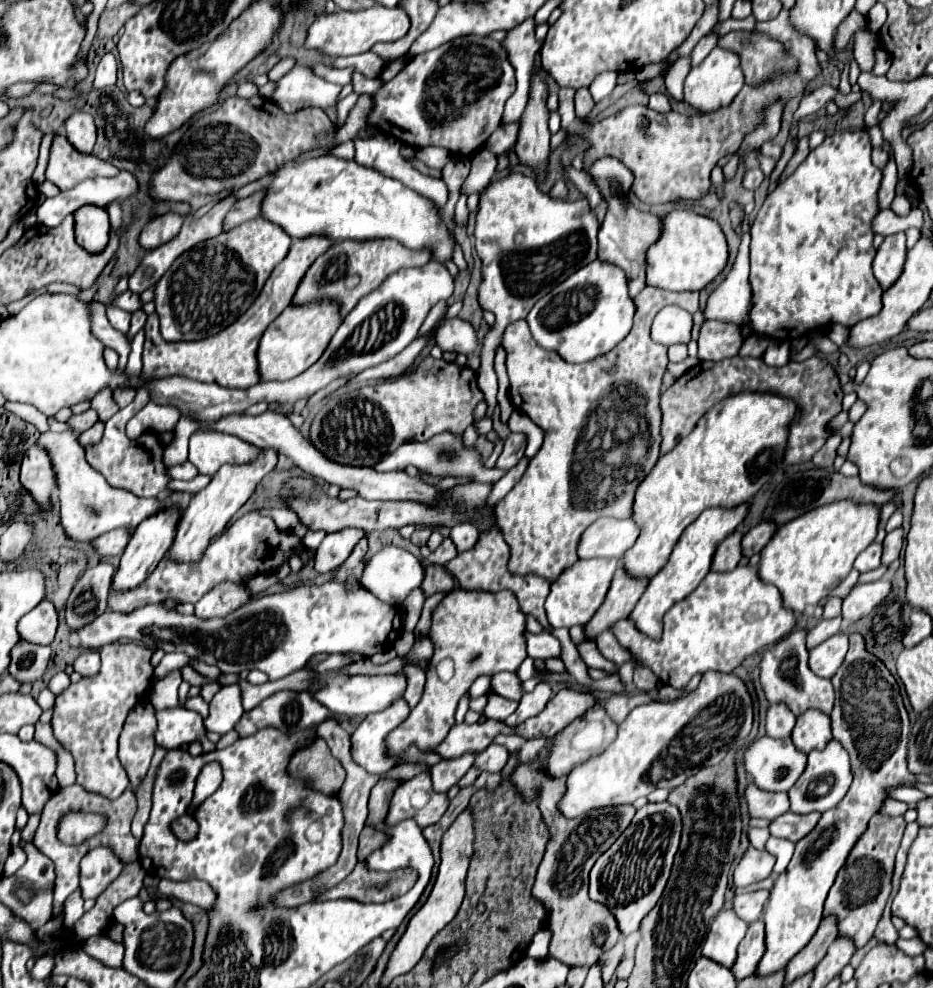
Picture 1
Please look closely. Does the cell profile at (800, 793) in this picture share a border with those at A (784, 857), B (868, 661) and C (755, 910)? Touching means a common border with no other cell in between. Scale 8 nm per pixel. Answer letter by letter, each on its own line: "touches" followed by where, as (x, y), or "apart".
A: apart
B: touches (850, 771)
C: apart

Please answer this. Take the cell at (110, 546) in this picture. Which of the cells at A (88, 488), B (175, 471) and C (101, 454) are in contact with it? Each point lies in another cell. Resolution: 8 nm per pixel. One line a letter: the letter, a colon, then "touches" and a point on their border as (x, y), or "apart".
A: touches (112, 530)
B: apart
C: apart

